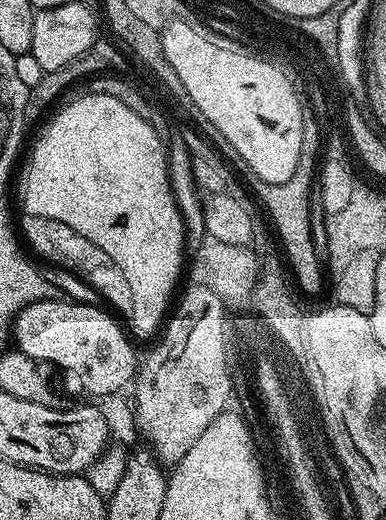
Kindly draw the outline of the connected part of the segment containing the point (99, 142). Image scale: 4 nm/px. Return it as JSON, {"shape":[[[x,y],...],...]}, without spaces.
{"shape":[[[81,93],[49,121],[48,128],[32,147],[28,167],[22,171],[28,178],[28,207],[32,207],[32,213],[54,217],[76,227],[76,231],[84,231],[88,239],[96,239],[96,243],[128,271],[128,279],[132,279],[132,299],[136,299],[136,323],[130,331],[137,340],[148,339],[161,330],[173,302],[172,290],[182,279],[180,266],[186,263],[184,221],[168,176],[166,143],[160,138],[161,132],[138,117],[138,113],[118,97]]]}

